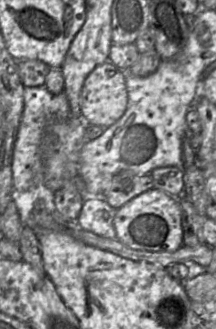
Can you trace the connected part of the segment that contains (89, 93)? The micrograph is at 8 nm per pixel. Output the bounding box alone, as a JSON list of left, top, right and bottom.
[80,61,128,127]

